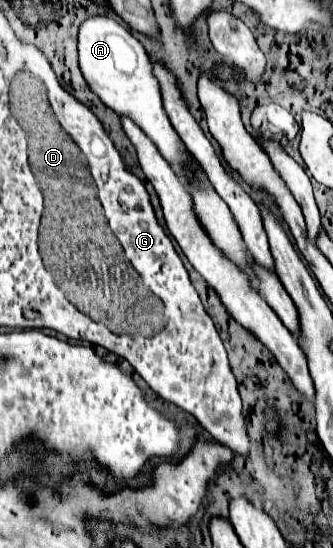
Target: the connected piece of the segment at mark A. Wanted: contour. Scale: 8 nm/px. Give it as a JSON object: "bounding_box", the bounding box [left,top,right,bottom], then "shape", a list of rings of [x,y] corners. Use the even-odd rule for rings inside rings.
{"bounding_box":[79,16,193,184],"shape":[[[95,16],[85,20],[79,28],[79,68],[89,84],[91,92],[119,116],[131,118],[145,136],[155,144],[159,154],[167,160],[171,170],[185,182],[193,184],[193,172],[189,170],[189,152],[183,140],[177,136],[175,128],[169,122],[169,116],[163,108],[161,86],[153,74],[151,60],[141,46],[141,42],[127,30],[127,26],[109,20],[105,16]]]}

